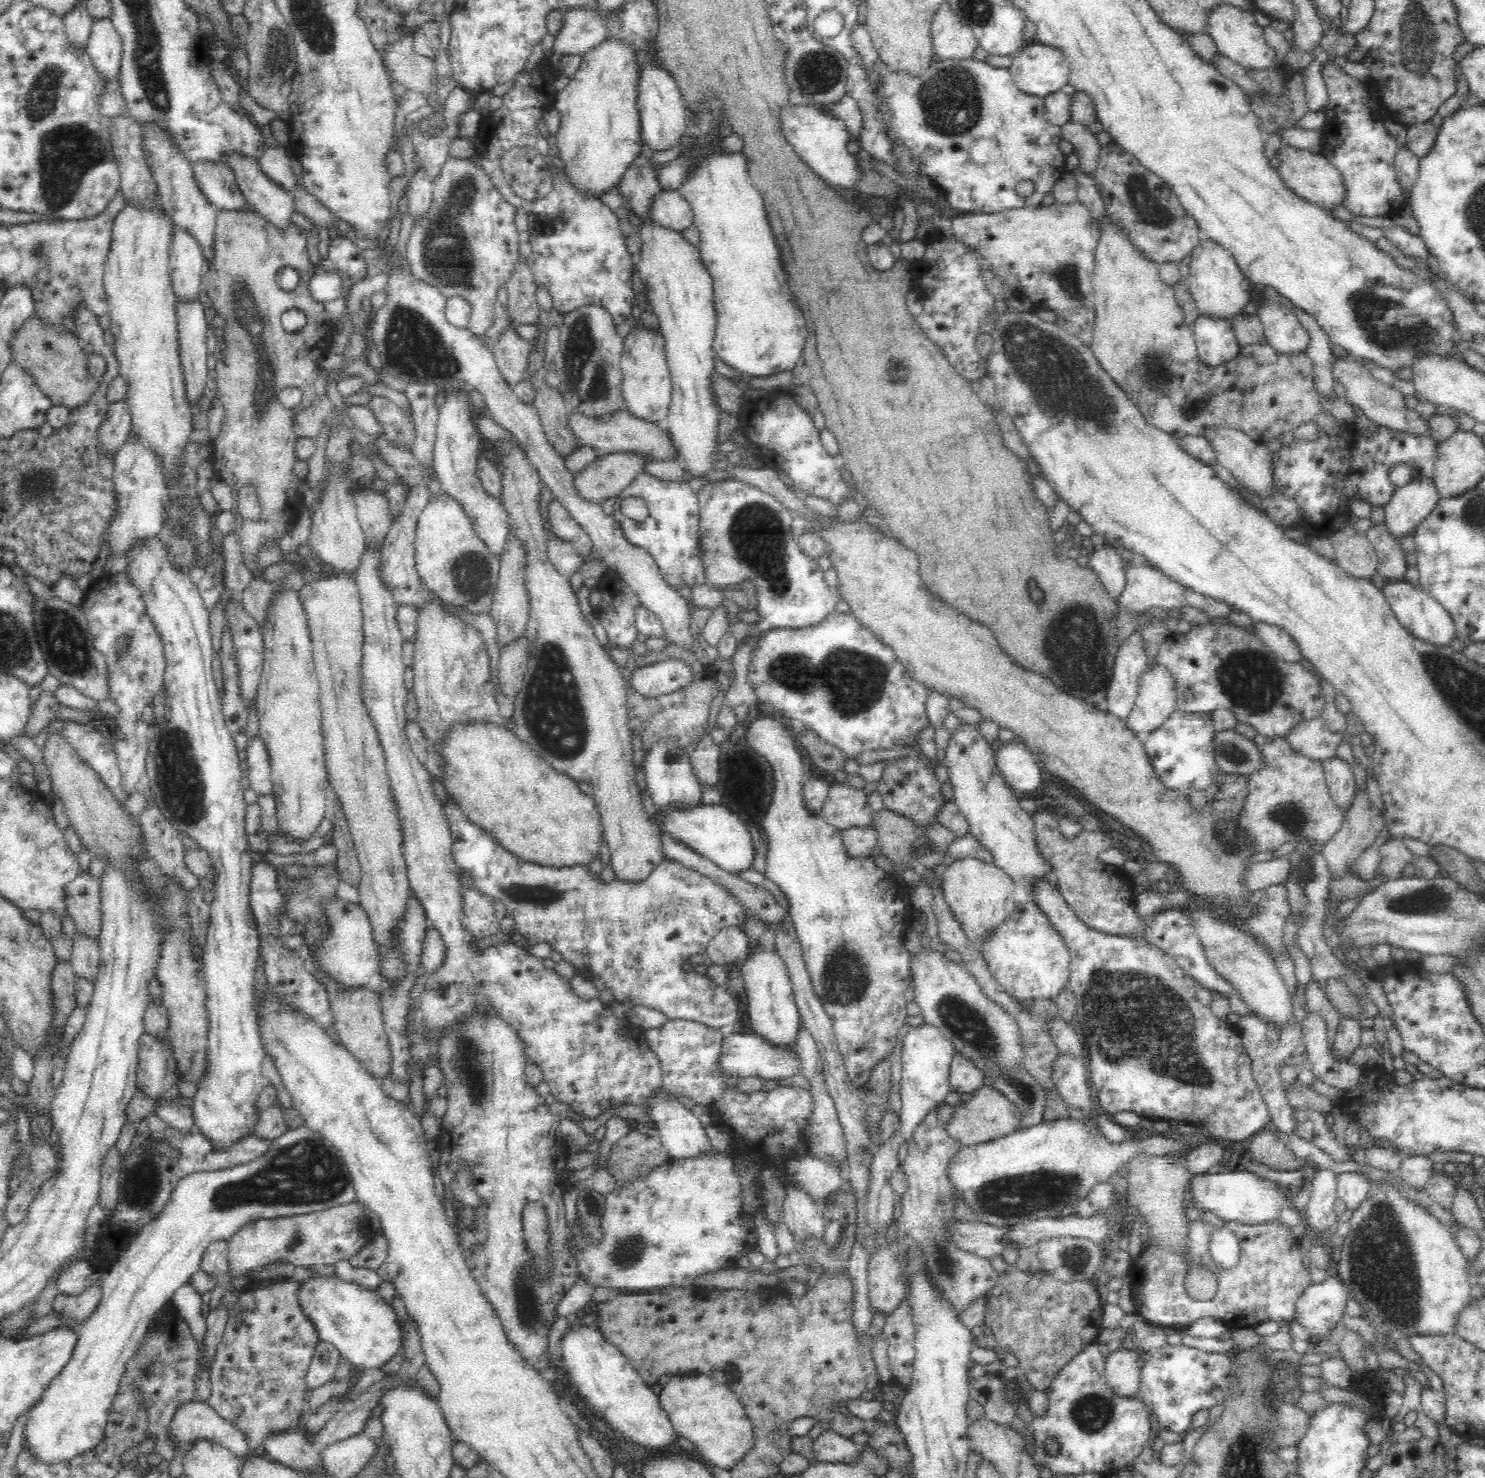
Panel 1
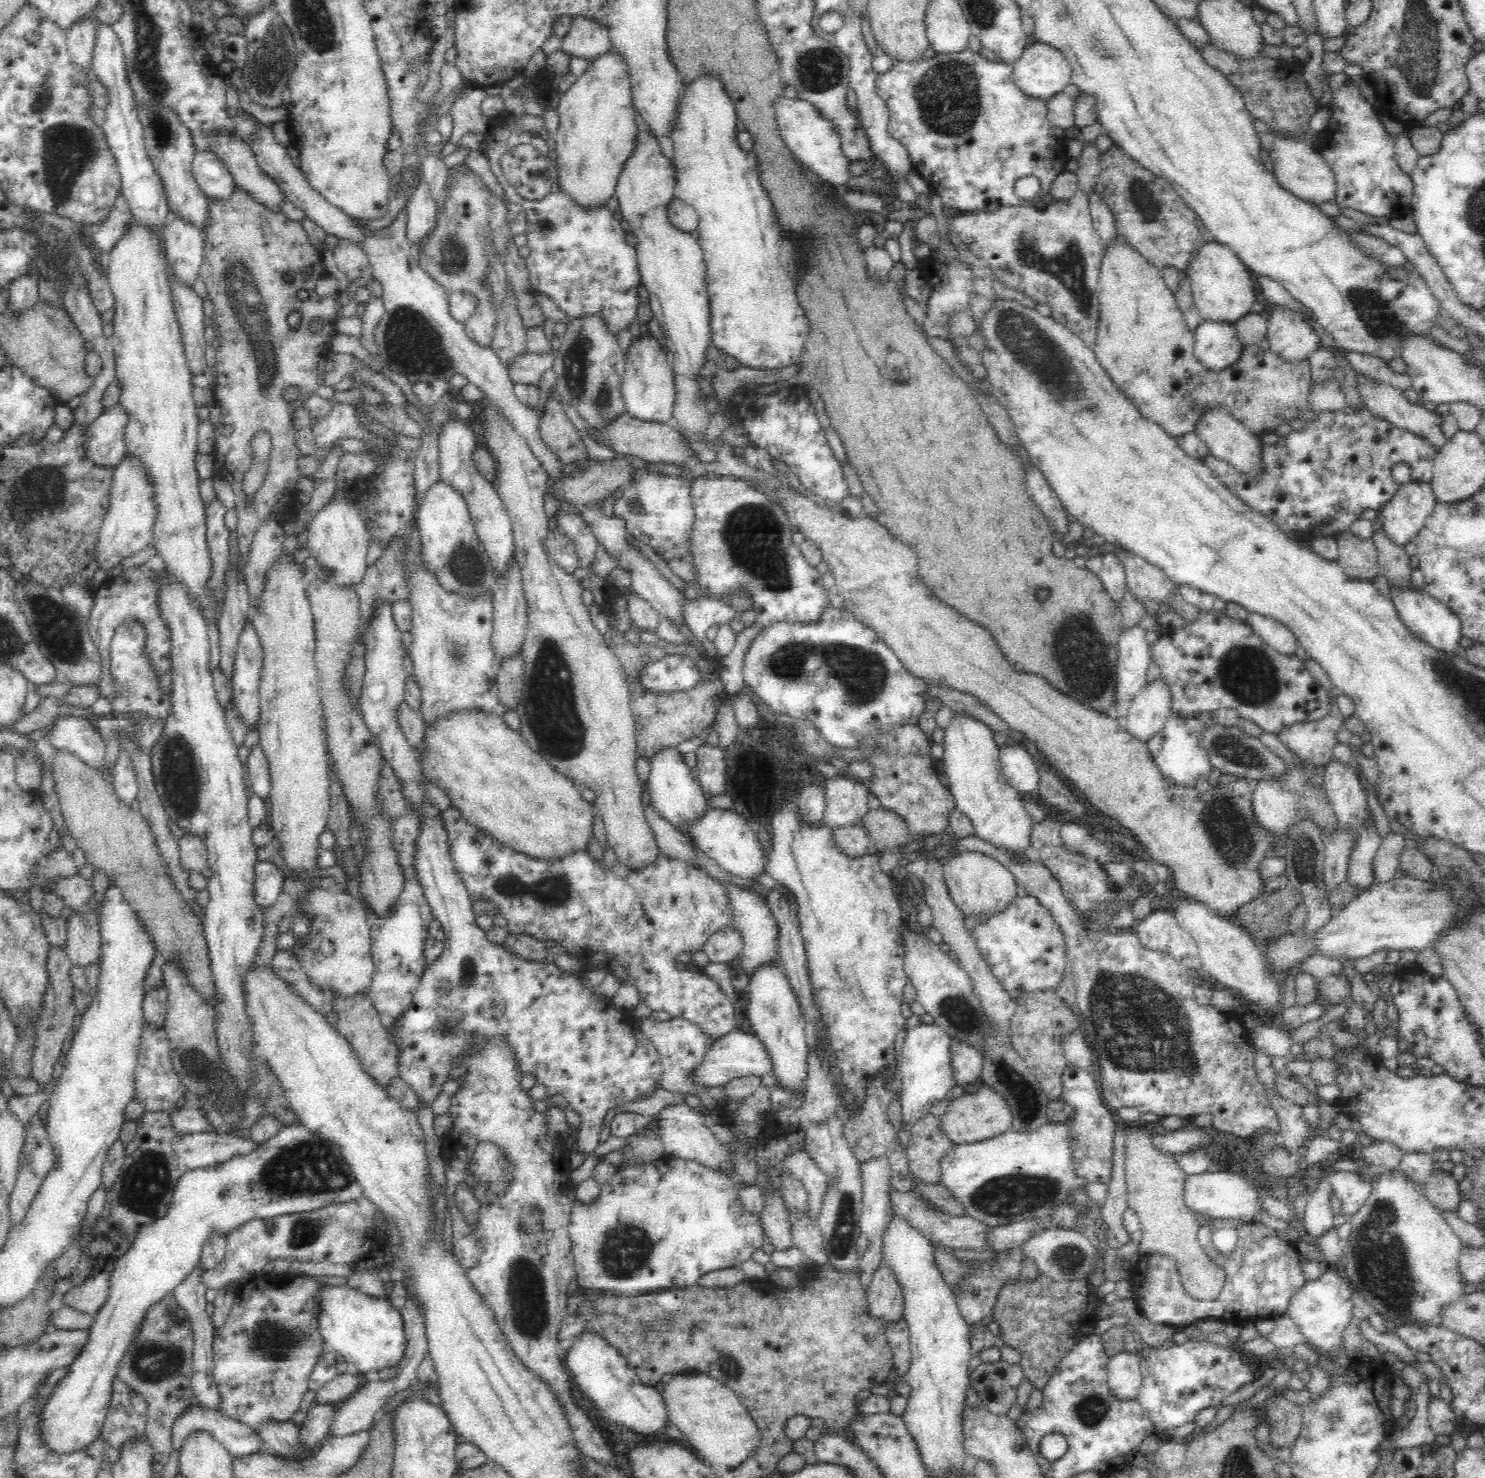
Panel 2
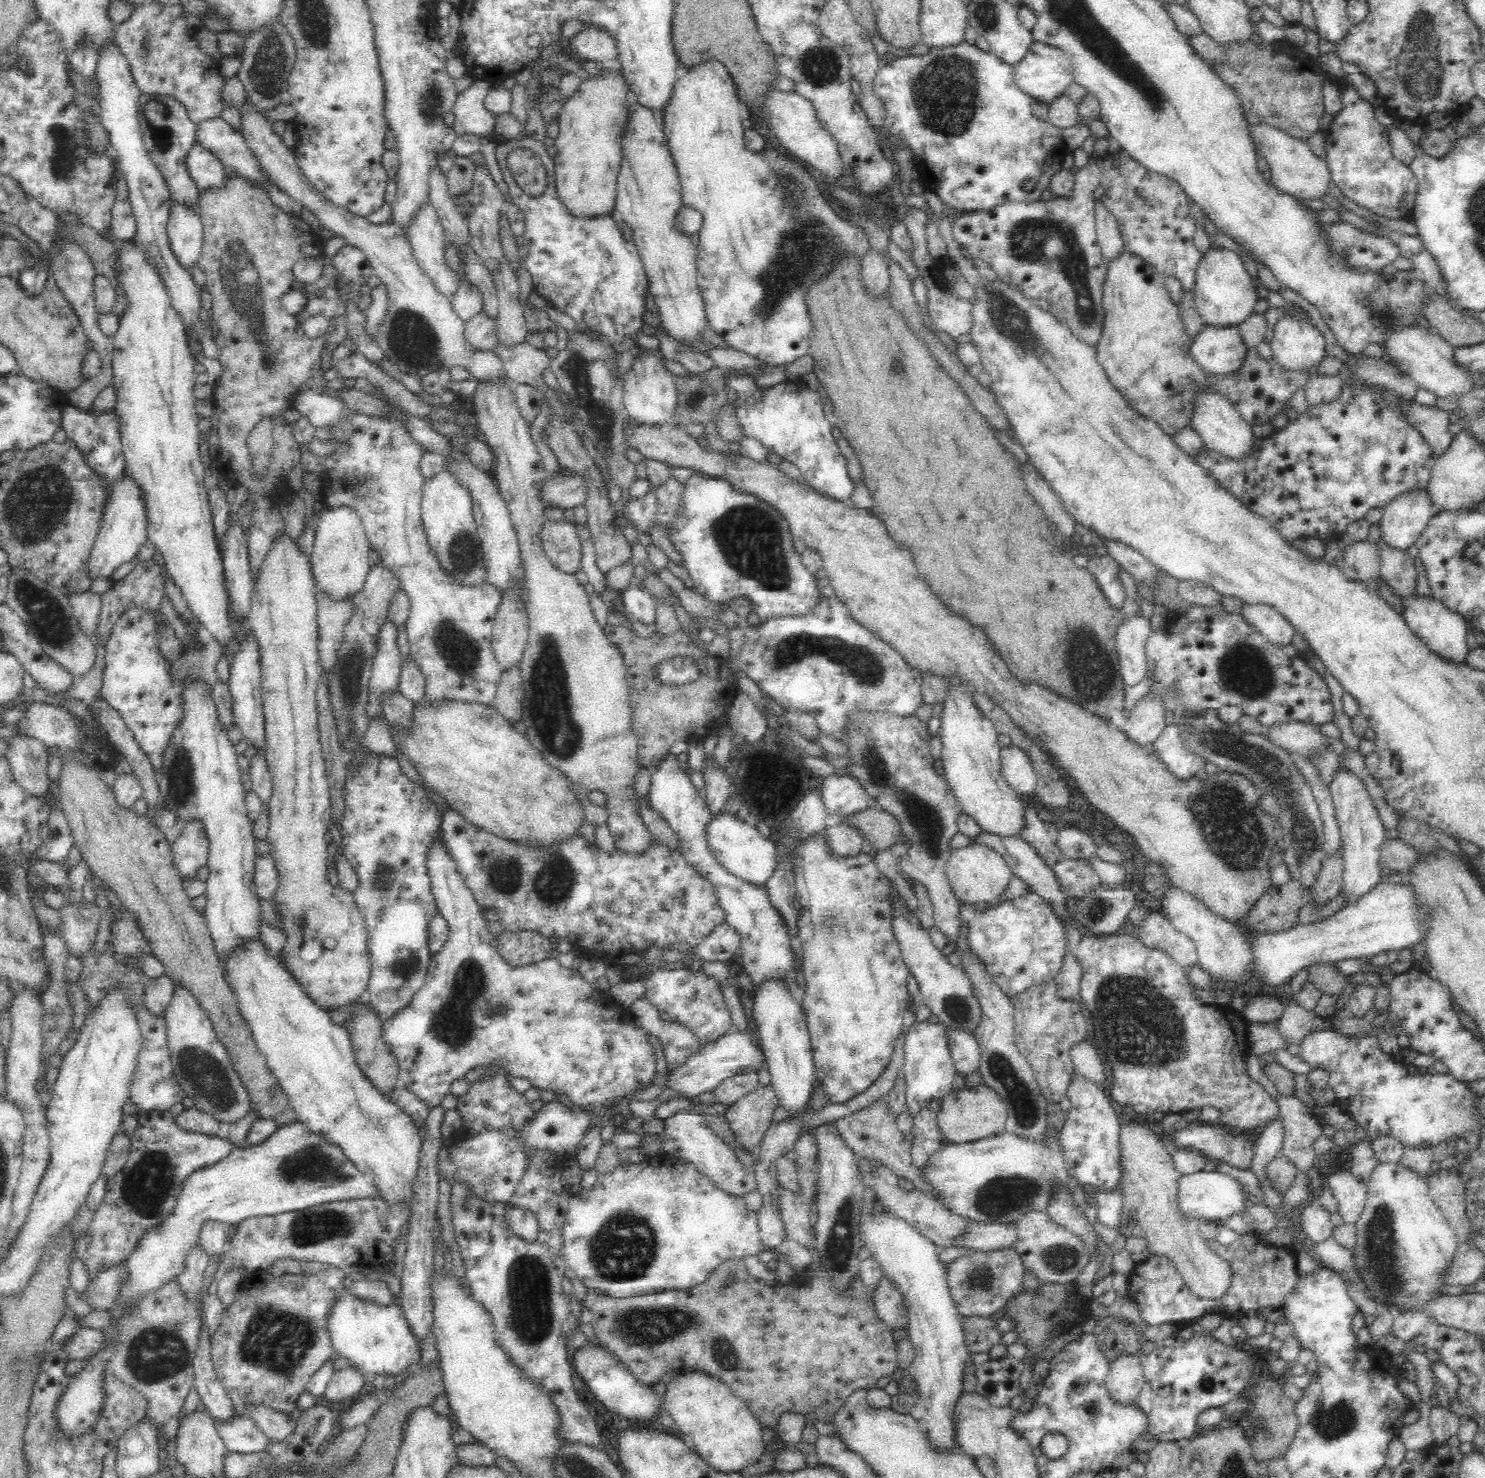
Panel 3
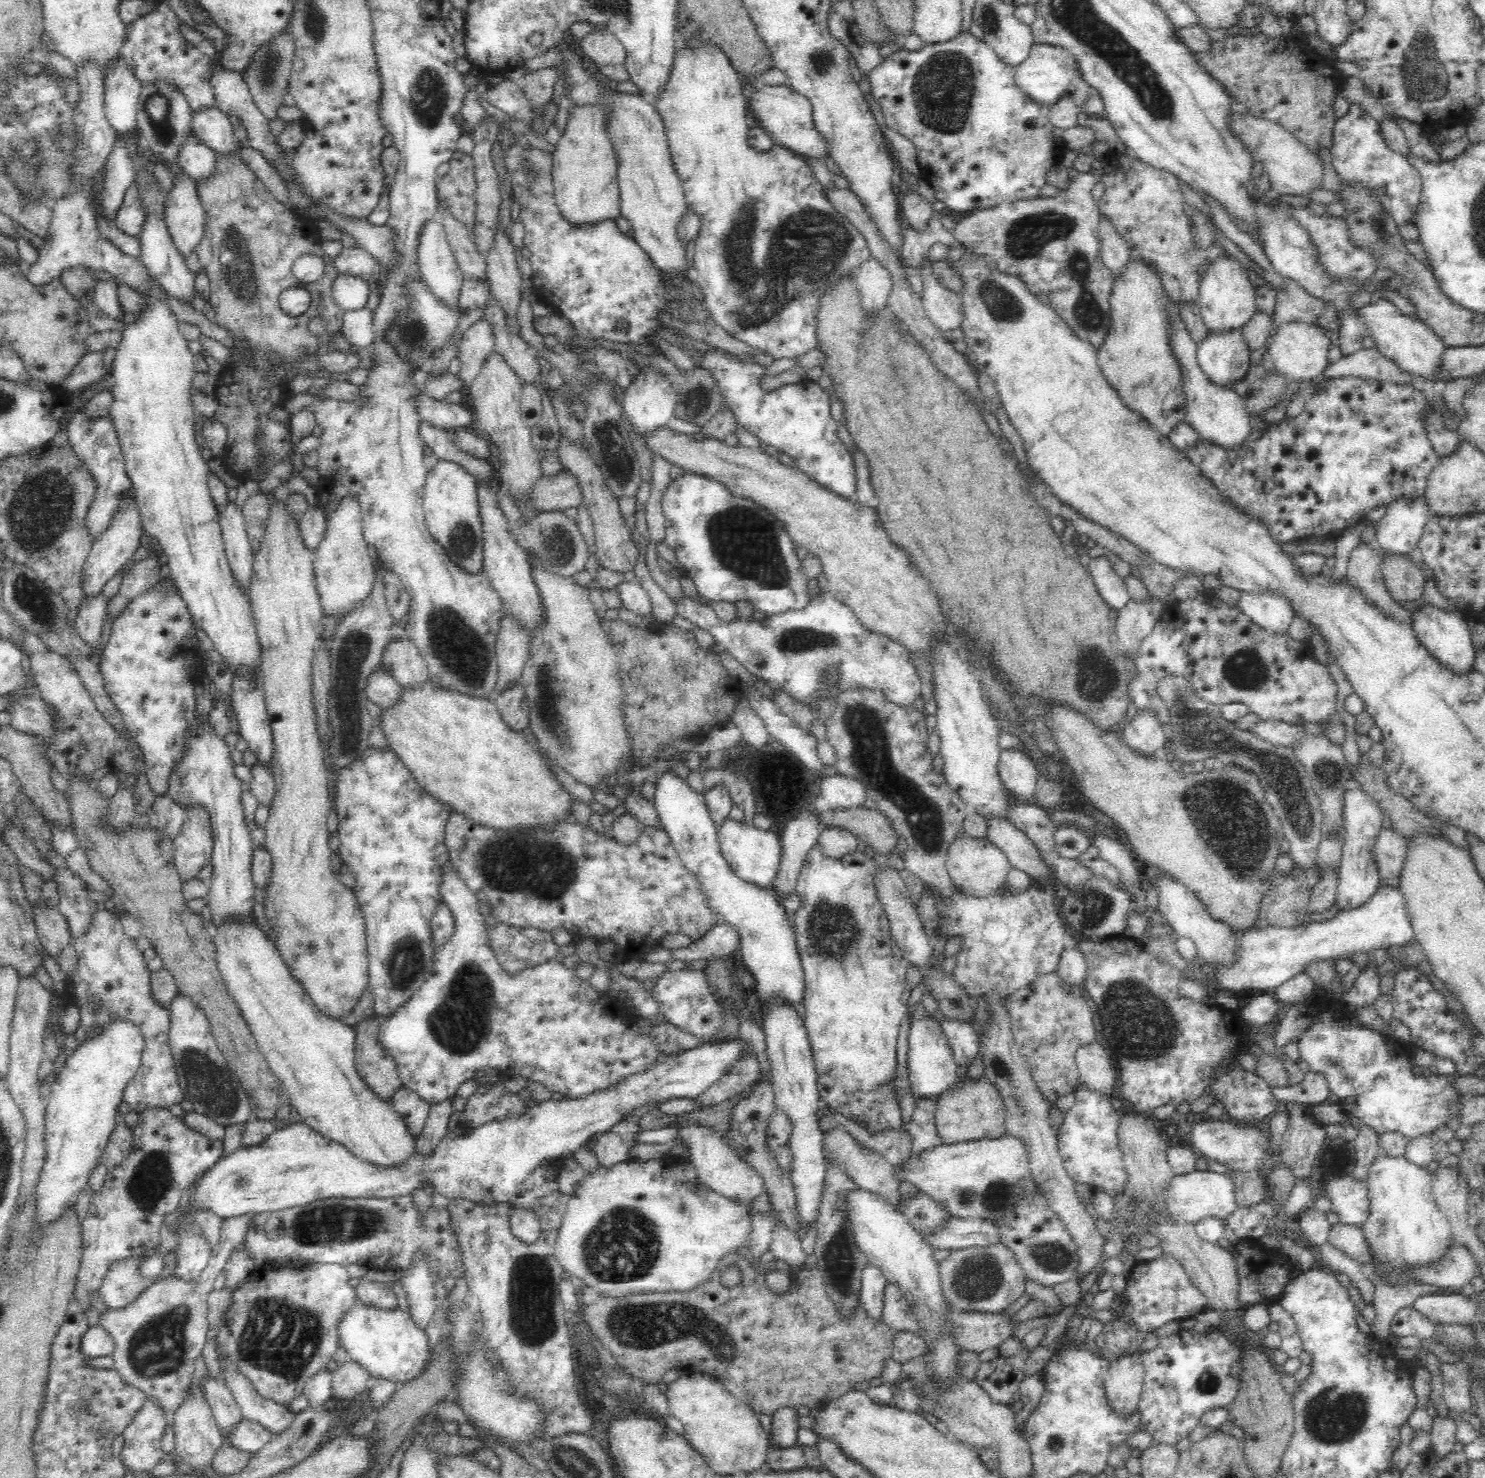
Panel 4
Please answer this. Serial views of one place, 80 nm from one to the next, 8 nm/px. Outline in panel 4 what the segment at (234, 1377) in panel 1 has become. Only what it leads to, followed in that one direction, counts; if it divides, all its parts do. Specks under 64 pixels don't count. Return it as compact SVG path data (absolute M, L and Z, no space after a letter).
M266 1262L265 1264L262 1264L258 1267L256 1267L253 1270L253 1273L246 1279L245 1283L242 1283L238 1288L235 1288L232 1291L233 1294L233 1298L231 1303L228 1305L224 1317L223 1317L223 1321L224 1321L224 1326L222 1327L222 1329L220 1330L220 1332L218 1332L218 1336L216 1338L216 1350L218 1353L218 1360L220 1360L221 1358L219 1358L219 1356L222 1353L226 1353L226 1355L228 1355L228 1359L232 1359L232 1361L234 1361L234 1363L236 1363L236 1365L238 1365L238 1367L240 1367L240 1369L242 1369L242 1371L244 1371L244 1373L246 1373L246 1375L248 1375L248 1378L250 1378L250 1381L252 1381L252 1383L254 1383L254 1386L256 1386L256 1389L258 1389L258 1393L260 1393L260 1395L264 1396L264 1397L268 1397L280 1404L282 1404L283 1406L289 1406L290 1407L290 1402L297 1396L300 1396L300 1394L302 1394L302 1389L304 1388L304 1383L308 1380L310 1380L311 1377L313 1377L314 1375L316 1375L318 1372L320 1372L320 1370L323 1369L327 1369L327 1365L328 1362L330 1362L330 1360L333 1360L334 1356L334 1352L336 1352L336 1348L339 1347L339 1340L338 1340L338 1326L340 1326L340 1322L342 1322L342 1318L344 1318L344 1316L346 1316L346 1312L348 1312L348 1310L350 1310L350 1308L352 1308L352 1306L355 1306L358 1302L357 1298L356 1298L356 1289L354 1286L351 1286L348 1282L350 1282L350 1276L348 1275L348 1271L347 1271L347 1266L338 1264L338 1263L319 1263L319 1262L294 1262L295 1267L292 1267L291 1263L287 1263L287 1262L280 1262L280 1263L270 1263L270 1262Z

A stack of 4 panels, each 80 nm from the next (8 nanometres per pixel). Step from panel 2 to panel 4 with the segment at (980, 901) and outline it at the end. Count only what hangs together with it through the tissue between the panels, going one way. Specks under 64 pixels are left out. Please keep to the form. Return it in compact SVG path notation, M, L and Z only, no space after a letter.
M968 833L954 837L947 850L946 866L951 882L962 887L969 895L987 895L997 891L1006 882L1010 861L1006 853L983 838L976 838Z

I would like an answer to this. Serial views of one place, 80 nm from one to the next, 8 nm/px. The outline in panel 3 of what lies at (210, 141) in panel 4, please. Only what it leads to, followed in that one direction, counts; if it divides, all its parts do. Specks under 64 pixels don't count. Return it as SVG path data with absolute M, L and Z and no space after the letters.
M221 116L197 122L195 140L211 150L224 166L234 167L238 174L254 179L262 187L266 184L266 175L247 147L242 132L238 132Z

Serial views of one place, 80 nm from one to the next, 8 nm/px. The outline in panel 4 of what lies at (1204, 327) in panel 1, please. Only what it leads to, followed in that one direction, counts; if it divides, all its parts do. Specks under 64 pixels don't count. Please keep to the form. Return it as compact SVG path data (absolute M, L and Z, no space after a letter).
M1232 330L1226 334L1208 333L1208 336L1198 343L1196 358L1208 378L1220 388L1232 389L1232 386L1246 378L1250 368L1250 347L1240 330Z

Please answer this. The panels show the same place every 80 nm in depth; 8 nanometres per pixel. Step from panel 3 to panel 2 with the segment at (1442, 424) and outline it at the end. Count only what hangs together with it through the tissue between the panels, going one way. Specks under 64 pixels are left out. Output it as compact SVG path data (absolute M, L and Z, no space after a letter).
M1361 373L1357 379L1357 389L1362 402L1366 401L1368 407L1370 407L1374 413L1378 413L1378 415L1390 419L1390 421L1392 421L1394 425L1398 425L1398 427L1404 427L1406 430L1414 431L1414 434L1426 439L1436 451L1440 451L1444 447L1444 444L1448 442L1449 438L1446 437L1446 433L1444 433L1444 429L1442 429L1444 411L1441 407L1437 408L1435 412L1432 412L1432 410L1424 408L1424 406L1417 402L1410 402L1401 393L1400 389L1374 379L1368 380L1367 377Z

